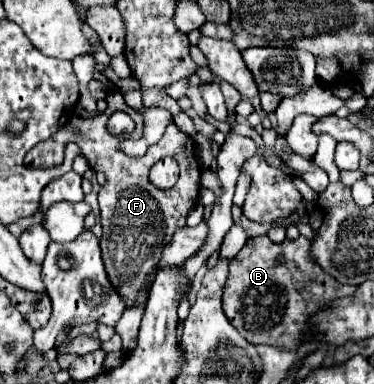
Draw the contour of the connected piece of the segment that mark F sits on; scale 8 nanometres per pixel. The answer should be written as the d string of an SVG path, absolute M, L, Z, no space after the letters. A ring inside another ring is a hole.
M111 91L107 95L107 111L91 117L81 119L73 117L67 125L63 125L51 139L39 143L35 149L31 149L25 155L25 167L57 167L59 165L59 151L63 153L63 147L67 143L77 143L83 149L85 159L89 161L93 171L101 171L105 175L105 183L99 191L99 207L101 207L101 225L103 225L103 237L101 237L101 251L103 251L103 263L107 277L111 279L111 285L115 291L123 297L127 309L135 307L137 293L149 291L153 283L153 273L159 269L159 261L163 255L165 245L171 243L171 237L175 229L185 227L187 213L195 207L195 201L199 199L199 161L193 153L193 139L183 133L175 123L171 123L163 135L163 139L147 149L147 155L141 159L131 159L123 155L117 145L125 137L115 137L107 131L107 121L115 111L125 111L135 121L135 131L131 135L143 135L143 115L135 109L127 107L123 101L123 95ZM163 157L173 157L179 163L181 175L175 187L171 189L157 189L149 181L149 169Z

